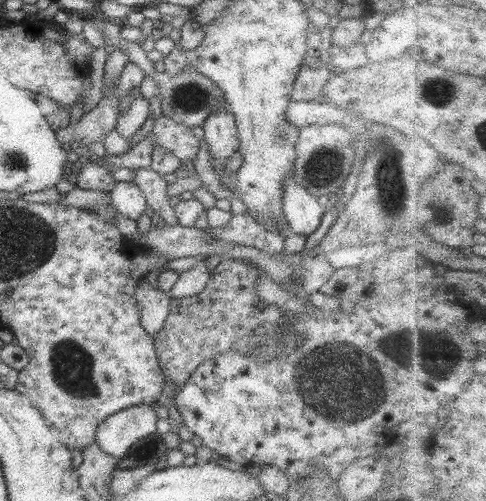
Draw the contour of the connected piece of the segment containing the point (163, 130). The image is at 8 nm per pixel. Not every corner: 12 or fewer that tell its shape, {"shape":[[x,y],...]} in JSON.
{"shape":[[163,115],[154,120],[153,147],[191,163],[197,131]]}

